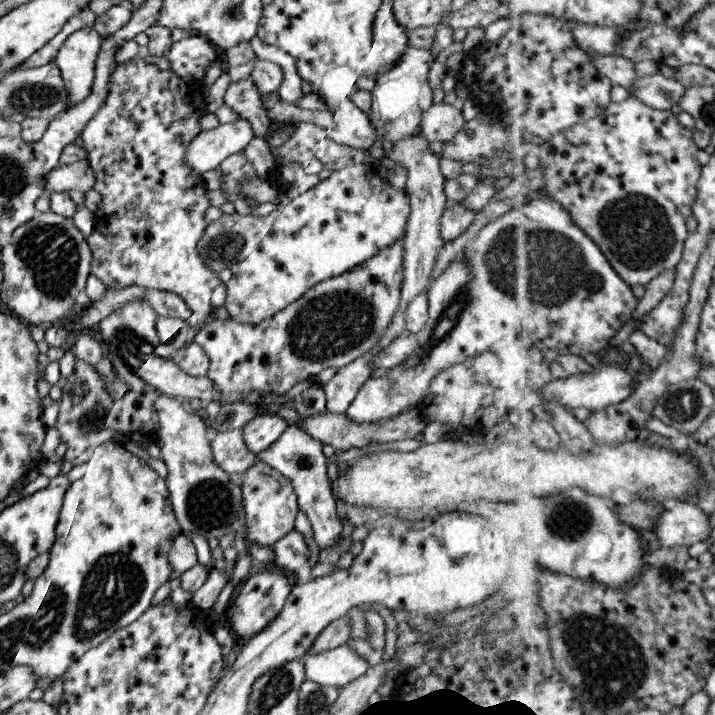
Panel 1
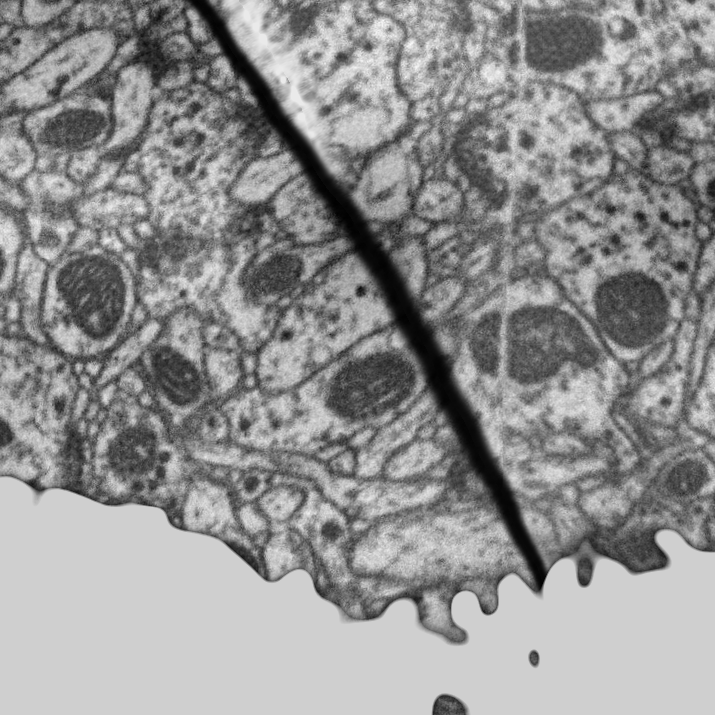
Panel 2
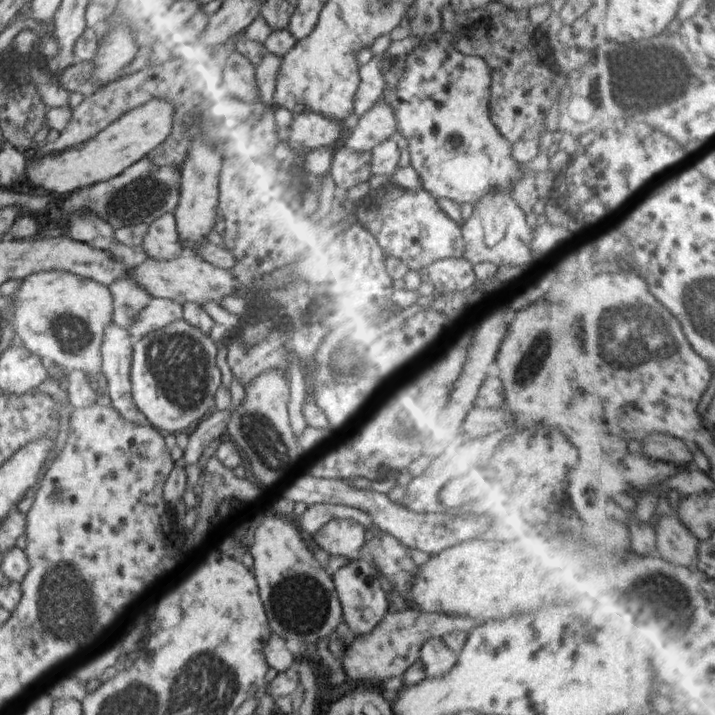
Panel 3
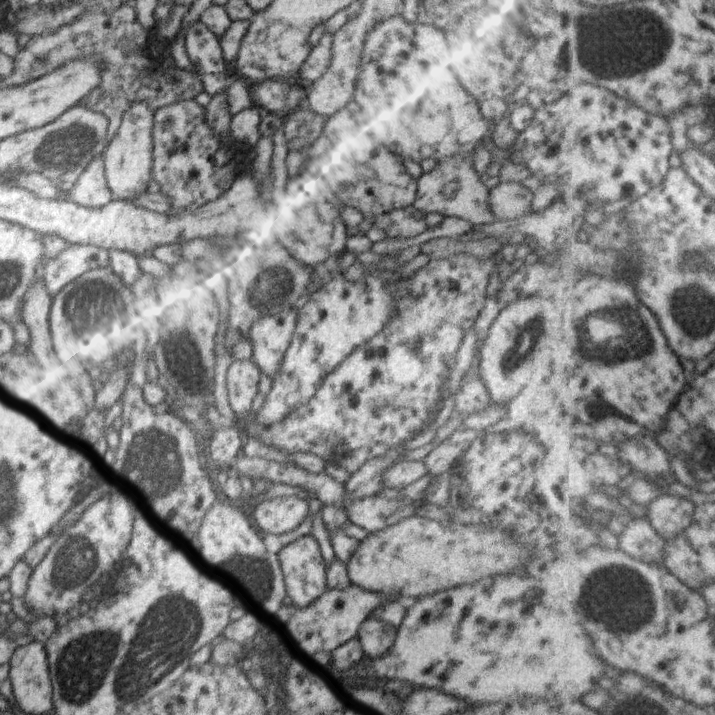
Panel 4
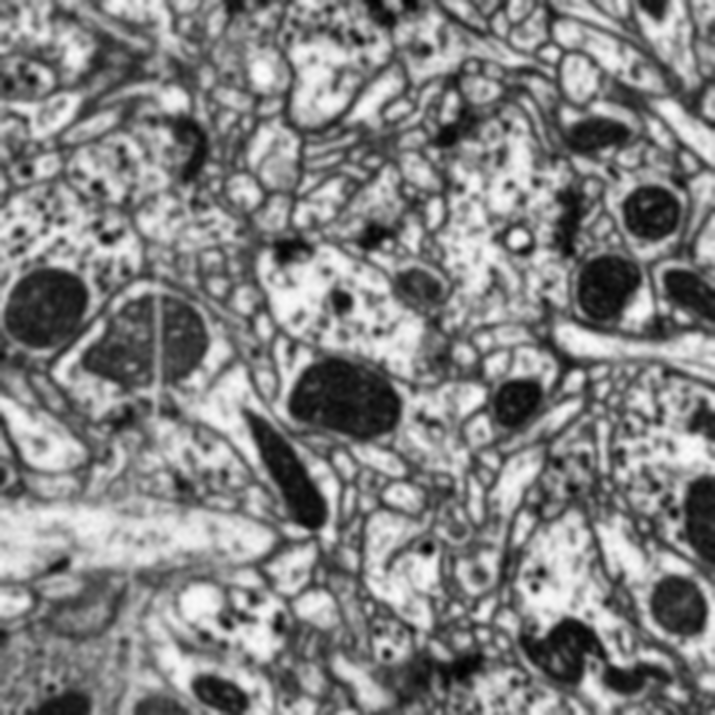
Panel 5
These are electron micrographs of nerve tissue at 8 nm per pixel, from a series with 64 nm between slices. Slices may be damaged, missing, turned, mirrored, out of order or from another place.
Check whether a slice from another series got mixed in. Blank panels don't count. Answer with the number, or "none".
none

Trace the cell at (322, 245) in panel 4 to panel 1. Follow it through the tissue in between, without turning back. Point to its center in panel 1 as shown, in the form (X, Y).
(236, 169)

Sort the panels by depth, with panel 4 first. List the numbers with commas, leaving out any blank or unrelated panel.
4, 3, 2, 1, 5

